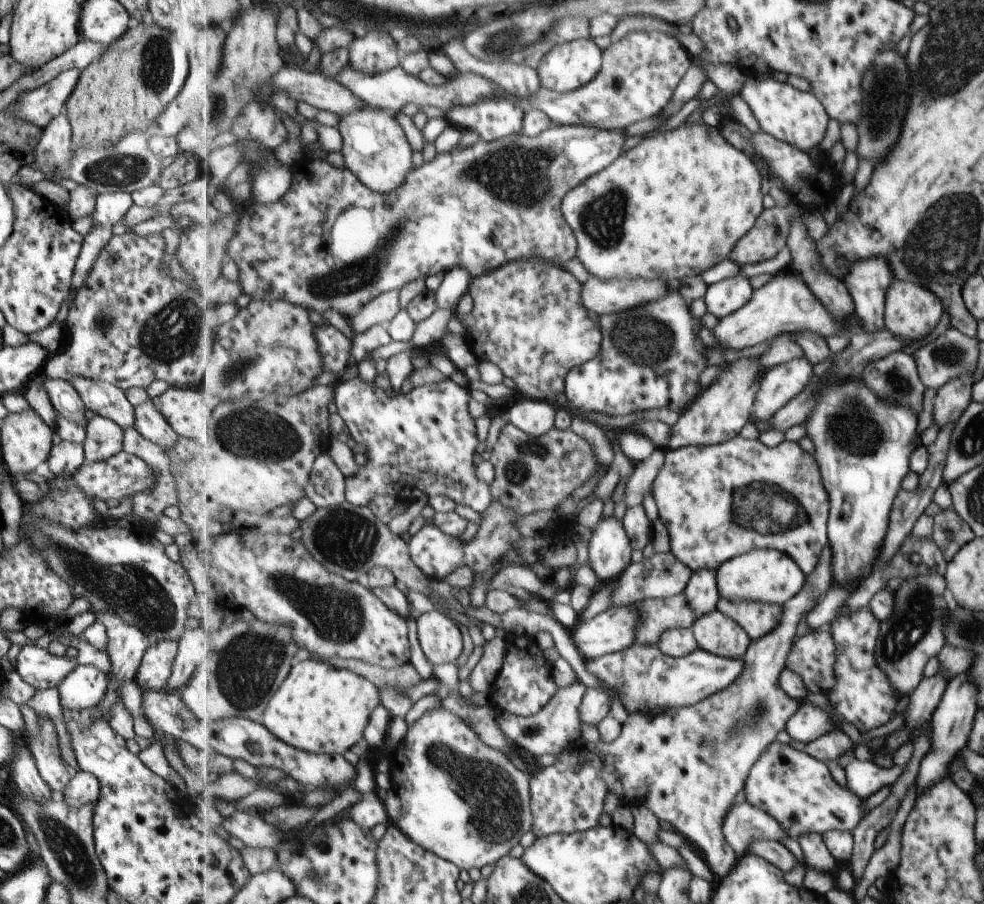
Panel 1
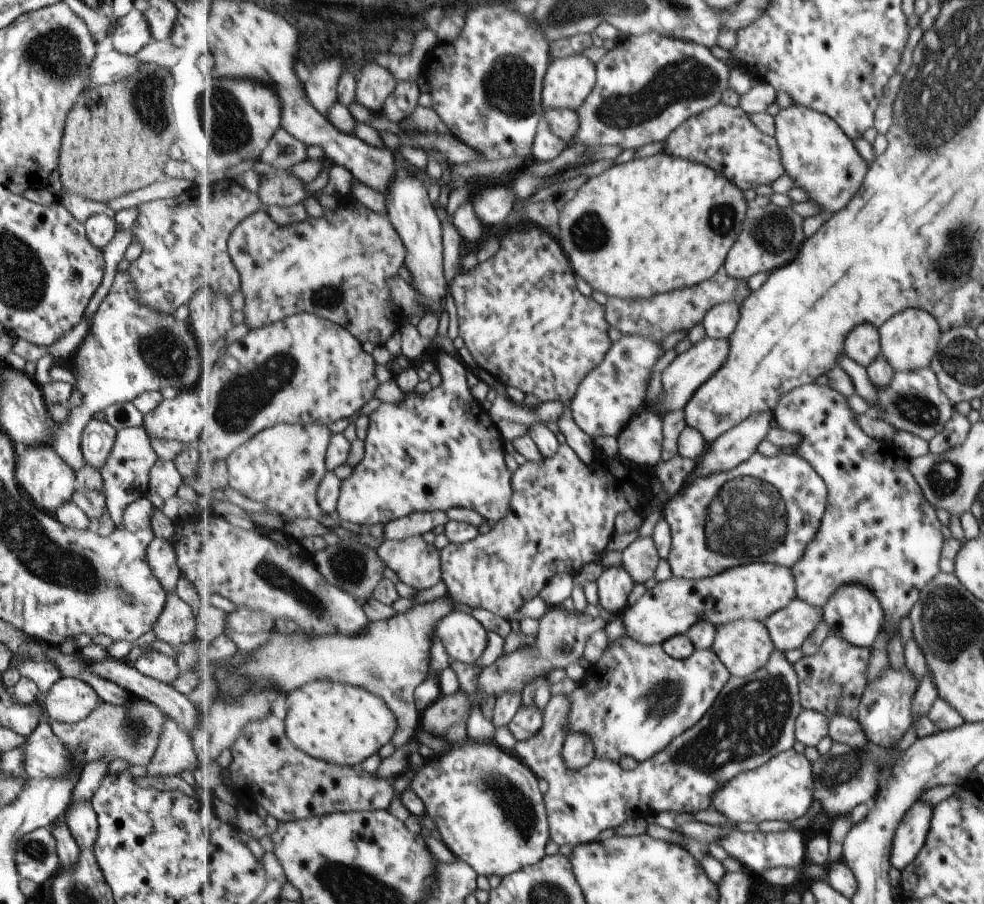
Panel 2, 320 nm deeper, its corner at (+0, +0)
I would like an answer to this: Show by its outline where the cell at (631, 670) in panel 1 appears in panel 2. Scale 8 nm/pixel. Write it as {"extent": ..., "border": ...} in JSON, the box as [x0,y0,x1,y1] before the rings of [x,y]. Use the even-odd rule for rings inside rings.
{"extent":[562,634,732,763],"border":[[[623,634],[619,639],[615,639],[609,644],[603,656],[599,658],[594,665],[590,665],[585,670],[576,688],[569,694],[571,708],[568,721],[562,724],[563,733],[564,735],[568,735],[569,733],[586,734],[593,741],[594,747],[596,748],[596,756],[606,761],[618,763],[621,762],[621,756],[631,756],[631,758],[638,763],[648,761],[673,744],[678,737],[695,727],[696,724],[712,710],[716,704],[716,700],[720,698],[721,691],[724,690],[725,685],[729,682],[729,679],[732,678],[732,675],[727,666],[725,666],[725,663],[720,659],[720,656],[717,656],[717,653],[712,648],[703,650],[696,649],[694,654],[688,659],[676,659],[663,648],[663,645],[643,644],[633,637]]]}

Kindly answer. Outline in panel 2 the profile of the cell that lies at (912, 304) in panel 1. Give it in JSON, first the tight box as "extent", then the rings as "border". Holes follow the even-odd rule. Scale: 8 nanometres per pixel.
{"extent":[878,309,940,372],"border":[[[905,309],[893,315],[878,329],[880,354],[893,372],[920,371],[930,366],[940,337],[939,322],[921,309]]]}

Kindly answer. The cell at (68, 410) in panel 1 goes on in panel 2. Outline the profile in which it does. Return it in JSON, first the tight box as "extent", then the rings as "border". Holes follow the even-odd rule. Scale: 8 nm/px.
{"extent":[80,419,116,471],"border":[[[90,419],[80,436],[80,451],[85,463],[100,471],[110,455],[116,430],[107,421]]]}

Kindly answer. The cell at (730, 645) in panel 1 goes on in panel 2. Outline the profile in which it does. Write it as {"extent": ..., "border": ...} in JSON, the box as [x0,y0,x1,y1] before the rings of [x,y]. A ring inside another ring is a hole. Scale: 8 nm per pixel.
{"extent":[712,619,777,677],"border":[[[741,619],[717,627],[716,642],[712,649],[720,656],[731,674],[738,677],[755,675],[772,658],[777,650],[776,642],[769,632],[768,626],[758,620]]]}

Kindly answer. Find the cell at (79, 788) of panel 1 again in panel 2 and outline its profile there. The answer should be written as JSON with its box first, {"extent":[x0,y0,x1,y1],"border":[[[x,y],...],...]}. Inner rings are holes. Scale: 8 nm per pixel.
{"extent":[65,803,96,851],"border":[[[71,803],[65,810],[66,827],[81,851],[92,850],[96,837],[96,816],[89,803]]]}

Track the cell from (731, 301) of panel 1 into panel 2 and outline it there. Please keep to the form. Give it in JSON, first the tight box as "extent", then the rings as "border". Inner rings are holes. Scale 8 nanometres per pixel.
{"extent":[703,303,741,339],"border":[[[721,303],[713,307],[704,318],[703,326],[712,339],[728,339],[735,331],[741,318],[737,303]]]}

